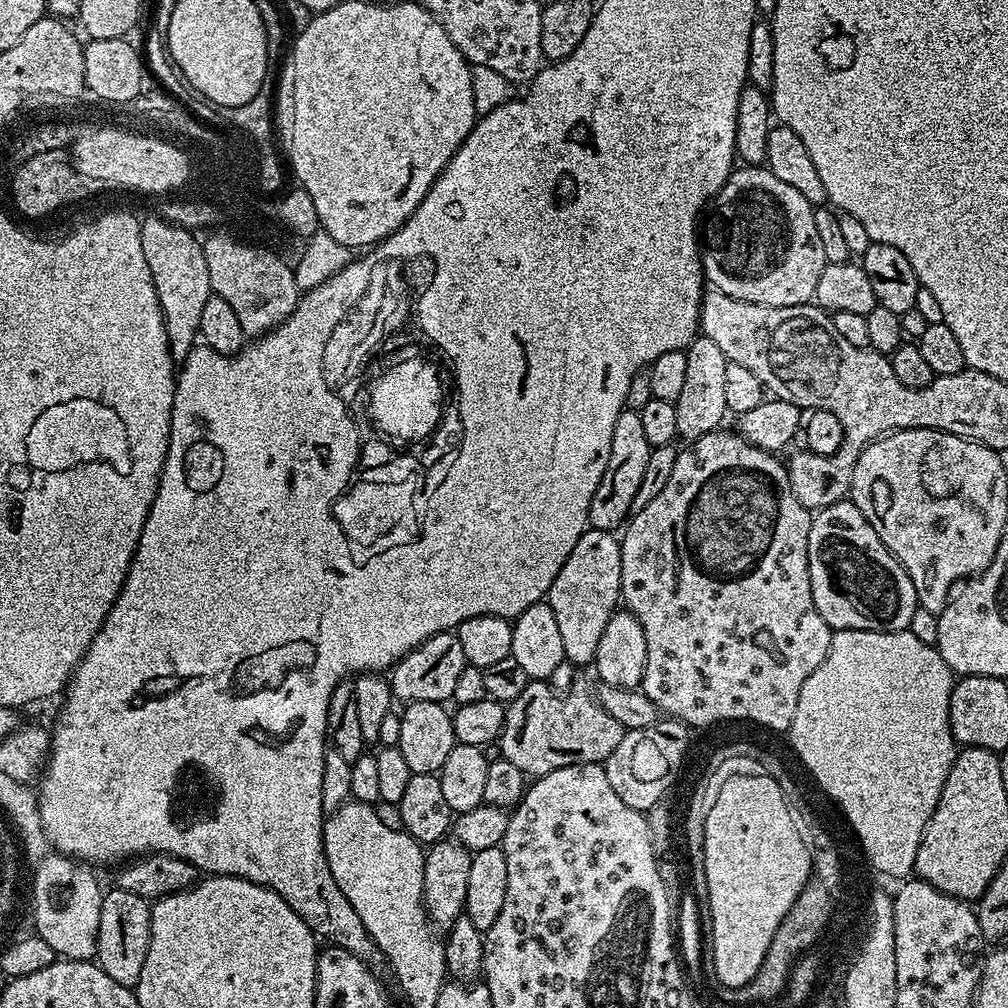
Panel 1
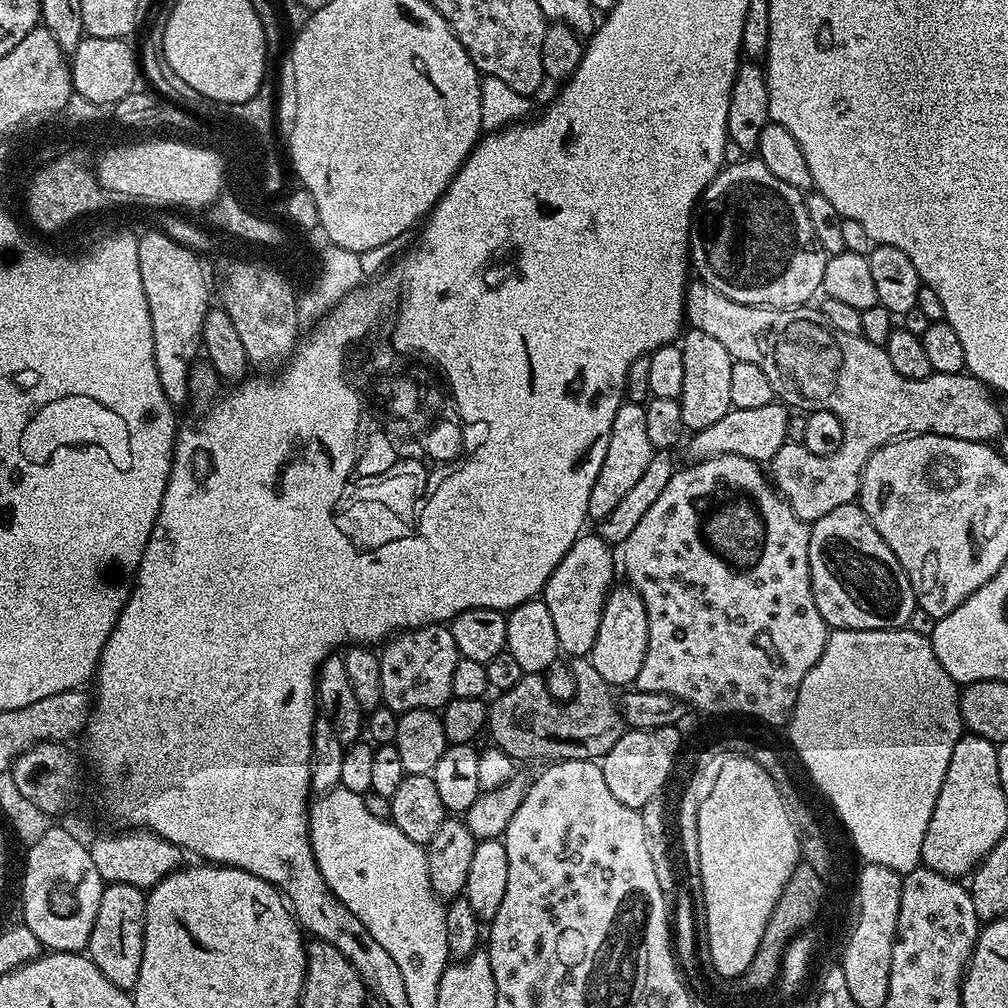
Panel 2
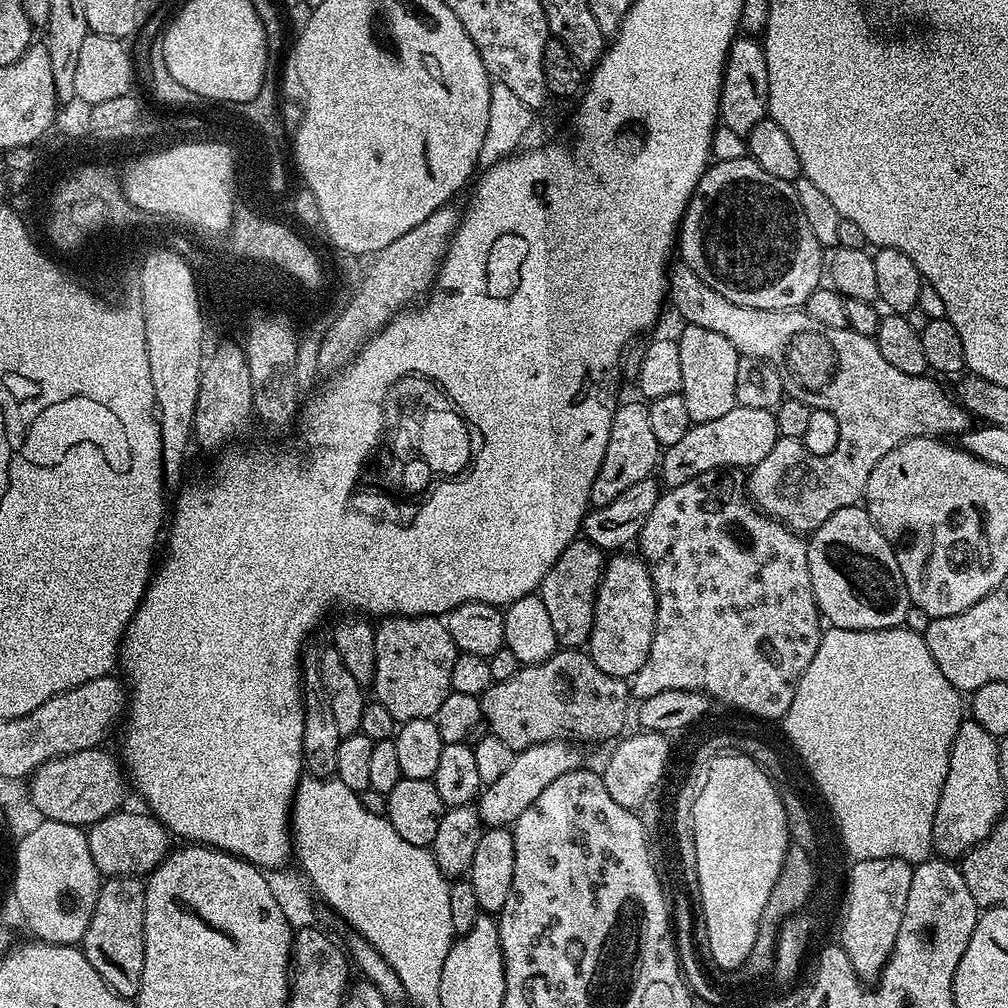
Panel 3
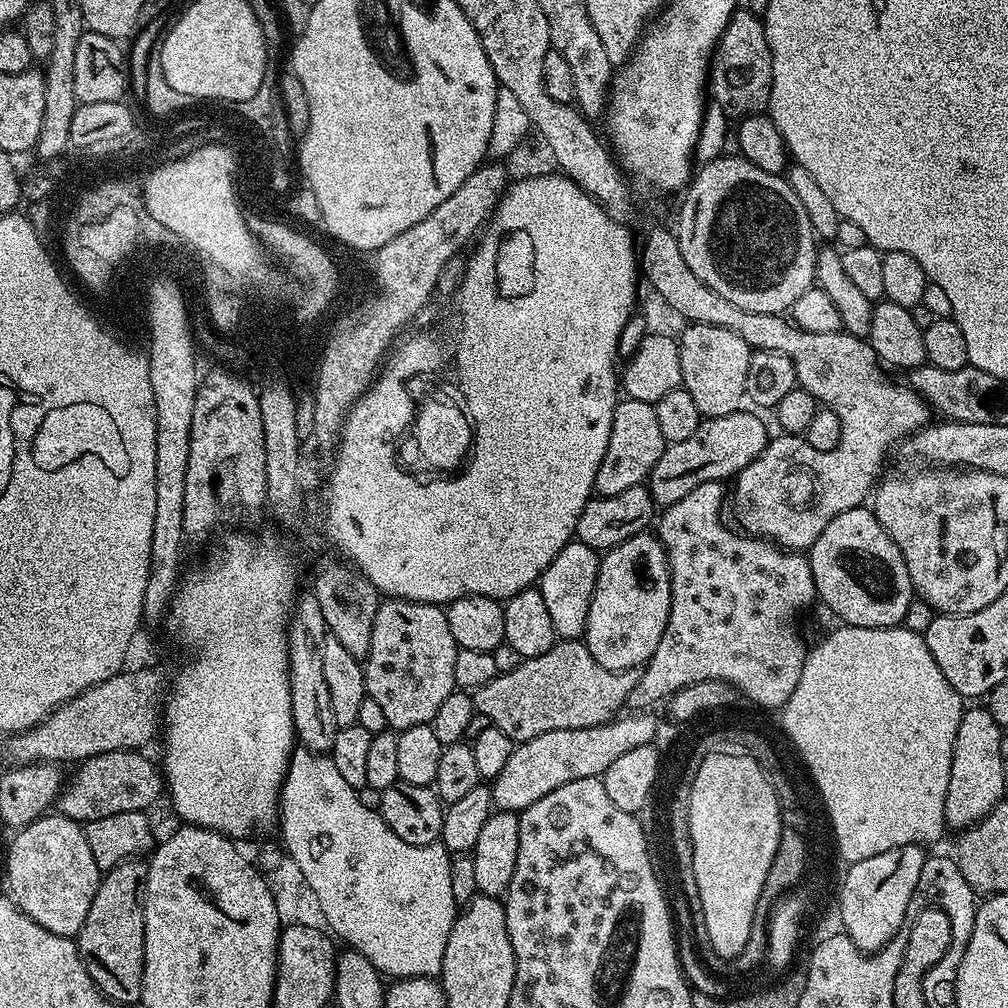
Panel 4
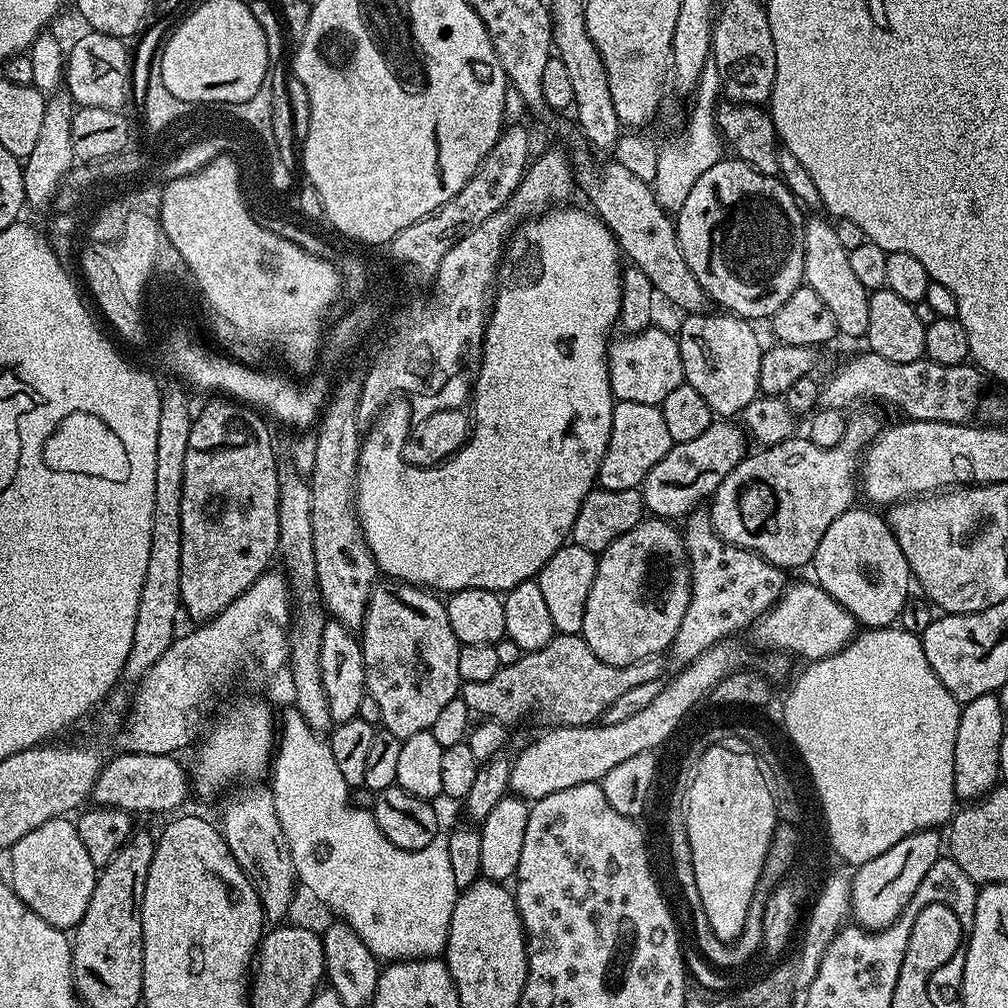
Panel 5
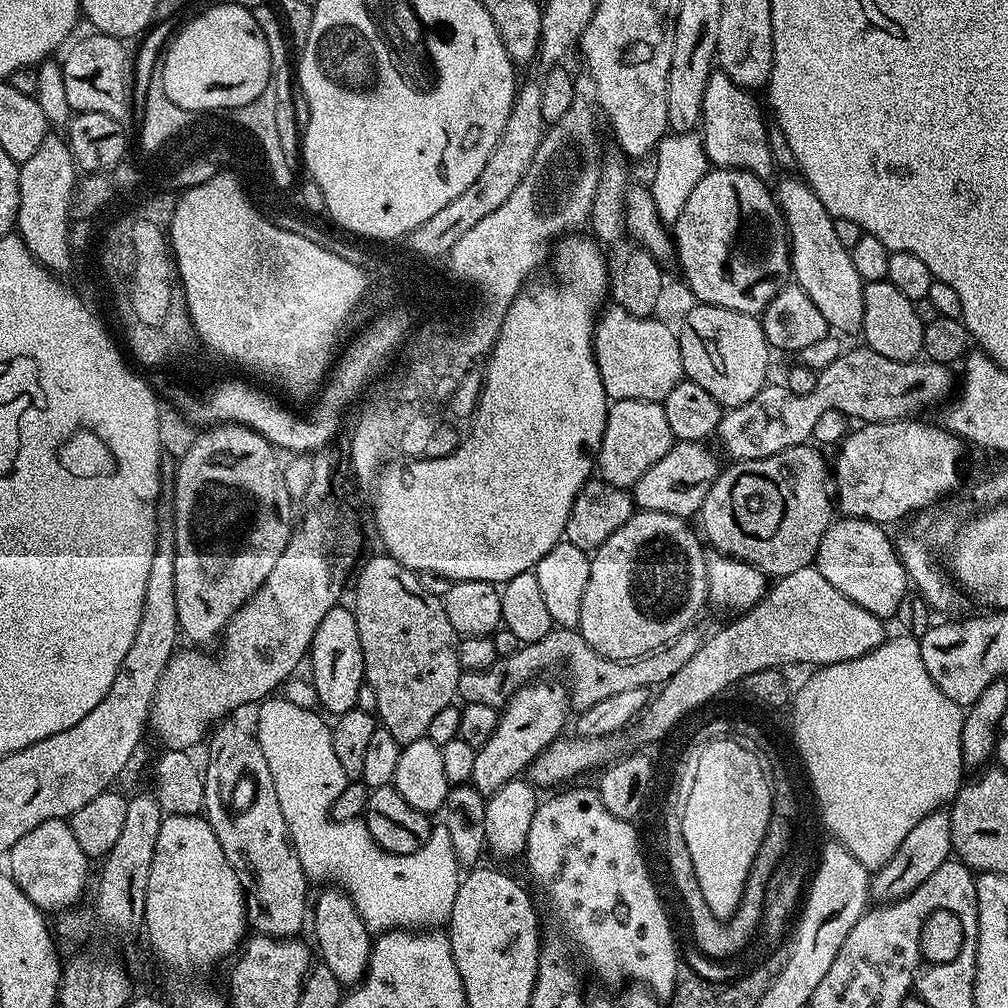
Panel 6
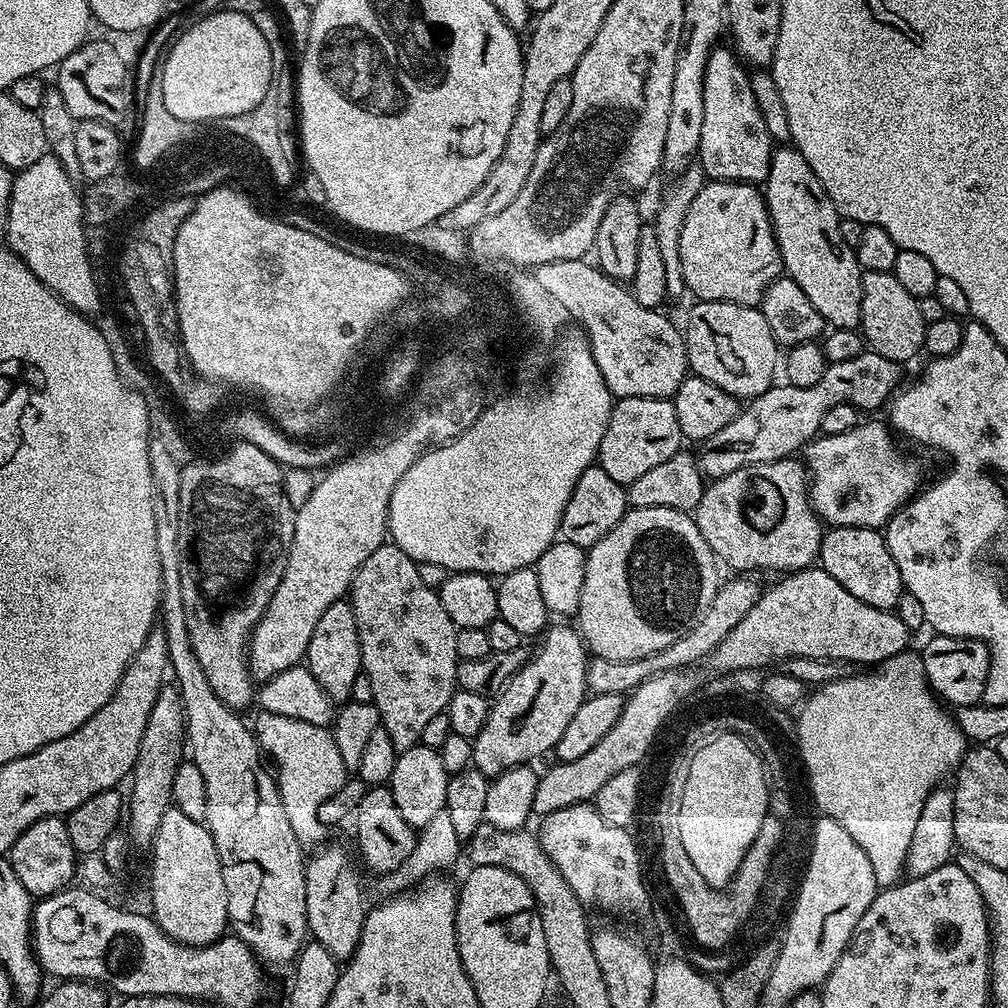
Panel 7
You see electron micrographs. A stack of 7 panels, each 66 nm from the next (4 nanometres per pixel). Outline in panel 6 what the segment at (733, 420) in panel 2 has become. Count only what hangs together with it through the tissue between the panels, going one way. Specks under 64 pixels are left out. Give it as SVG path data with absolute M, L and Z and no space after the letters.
M699 440L673 443L672 449L658 462L654 462L654 466L650 466L650 470L646 470L646 474L642 474L642 478L638 478L638 482L631 489L635 507L646 512L661 512L685 518L695 517L710 486L719 478L722 471L721 457L716 457L708 446Z

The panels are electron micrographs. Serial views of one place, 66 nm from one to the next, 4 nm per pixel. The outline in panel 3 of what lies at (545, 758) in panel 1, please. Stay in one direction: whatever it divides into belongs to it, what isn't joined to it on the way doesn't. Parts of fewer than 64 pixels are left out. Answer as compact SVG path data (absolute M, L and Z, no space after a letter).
M560 648L541 664L520 667L514 678L493 682L480 696L480 711L492 727L491 735L502 738L511 748L530 748L555 740L585 746L599 740L615 741L625 731L624 723L630 720L628 700L628 680L598 670L587 651Z

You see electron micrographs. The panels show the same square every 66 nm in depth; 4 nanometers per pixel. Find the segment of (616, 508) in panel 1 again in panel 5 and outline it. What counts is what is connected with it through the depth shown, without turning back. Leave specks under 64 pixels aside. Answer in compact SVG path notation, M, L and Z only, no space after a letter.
M616 400L612 405L610 442L600 463L599 487L606 490L630 490L640 488L646 474L666 458L673 443L666 431L666 418L662 418L659 407L646 402Z

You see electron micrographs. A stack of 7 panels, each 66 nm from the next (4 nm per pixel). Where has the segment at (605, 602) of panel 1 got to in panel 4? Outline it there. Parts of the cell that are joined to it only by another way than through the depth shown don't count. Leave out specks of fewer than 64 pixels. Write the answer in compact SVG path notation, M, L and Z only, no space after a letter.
M573 538L566 546L562 546L562 550L558 550L550 566L546 566L546 570L540 575L538 587L542 598L546 601L550 622L554 622L554 630L559 639L579 640L583 637L588 625L590 602L594 594L601 559L601 553L597 549Z

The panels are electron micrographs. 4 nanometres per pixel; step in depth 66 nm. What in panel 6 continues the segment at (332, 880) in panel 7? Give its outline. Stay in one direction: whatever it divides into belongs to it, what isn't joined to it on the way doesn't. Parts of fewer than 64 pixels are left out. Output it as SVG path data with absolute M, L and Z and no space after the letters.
M335 886L325 887L323 891L317 900L315 897L314 907L310 912L310 928L312 924L316 931L315 951L322 963L334 970L334 978L338 978L341 986L355 986L363 980L368 969L373 937L347 892Z

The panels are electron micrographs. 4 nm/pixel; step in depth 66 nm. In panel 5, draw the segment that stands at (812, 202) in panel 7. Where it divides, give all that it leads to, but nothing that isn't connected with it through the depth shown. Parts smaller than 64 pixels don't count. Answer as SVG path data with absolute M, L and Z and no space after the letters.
M809 219L804 230L804 284L814 290L822 302L826 302L830 314L834 314L836 331L841 337L867 337L870 326L870 289L858 282L854 269L850 267L848 251L838 242L835 227L827 219L824 220Z

